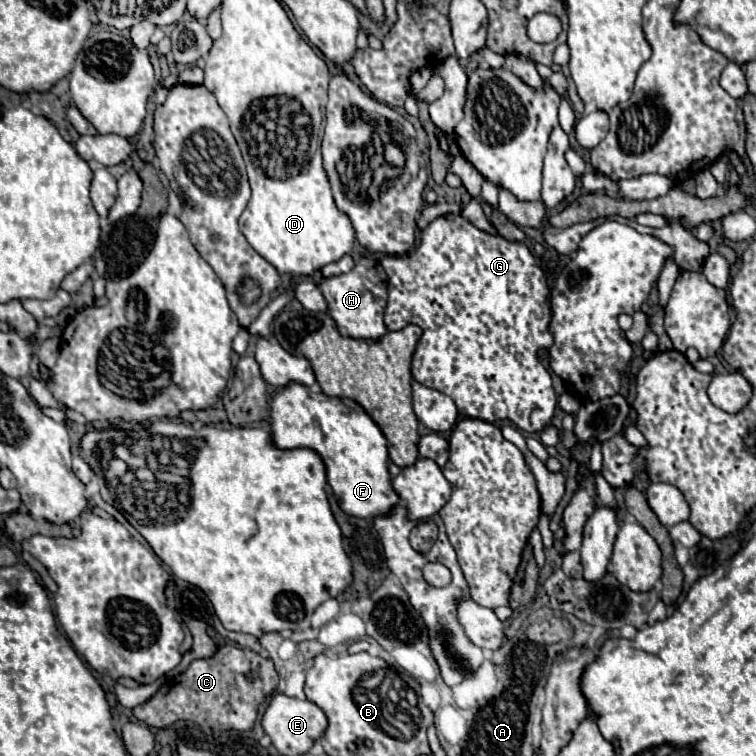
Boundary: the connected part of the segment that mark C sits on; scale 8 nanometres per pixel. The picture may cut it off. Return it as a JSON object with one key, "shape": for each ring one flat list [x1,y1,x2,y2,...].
{"shape":[[224,644,220,650,208,658,208,660,194,660,186,672,166,680,166,684,144,704,136,706,132,712,134,716,144,722,146,726,156,726,156,728,168,728,170,724,178,720,192,720,198,724,208,724,212,730,252,730,254,722,258,718,258,708,260,704,274,694,278,688,278,672,274,668,274,662,270,658,262,658,258,652,238,648,234,644]]}

